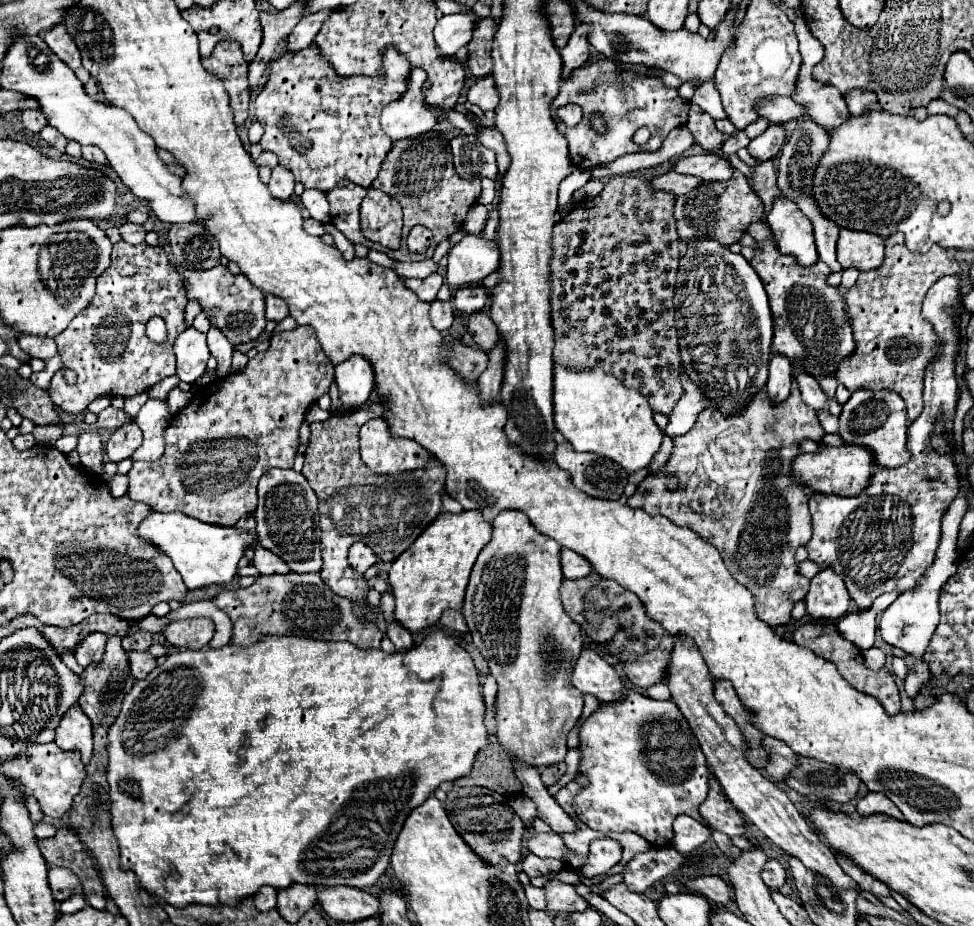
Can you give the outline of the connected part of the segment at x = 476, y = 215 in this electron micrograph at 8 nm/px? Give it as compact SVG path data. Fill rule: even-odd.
M478 203L478 205L474 205L474 207L470 209L470 213L468 213L466 221L464 221L464 227L466 227L472 235L478 235L478 233L484 229L486 219L488 219L488 207L484 207L484 205Z

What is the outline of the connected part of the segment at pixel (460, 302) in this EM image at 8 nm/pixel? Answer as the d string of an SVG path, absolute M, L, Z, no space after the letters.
M468 285L468 287L460 287L454 293L454 307L460 313L478 313L484 309L486 299L488 299L490 291L478 285Z

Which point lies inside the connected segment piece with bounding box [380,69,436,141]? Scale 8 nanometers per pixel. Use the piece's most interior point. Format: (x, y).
(409, 116)

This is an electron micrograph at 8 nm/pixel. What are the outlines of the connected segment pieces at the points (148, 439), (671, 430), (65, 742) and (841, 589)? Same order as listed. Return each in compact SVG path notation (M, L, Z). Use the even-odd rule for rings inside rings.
M148 399L134 421L144 433L144 443L136 449L132 459L134 461L160 459L164 453L164 429L172 421L168 405L158 399Z
M684 367L680 373L680 379L682 379L684 393L682 393L680 401L674 405L674 411L670 413L670 423L664 429L664 435L672 437L672 439L688 433L692 429L698 413L712 405L712 401L708 401L708 397L704 397L704 393L700 393L700 387L686 375Z
M72 705L68 713L64 713L62 721L54 729L56 737L54 743L64 749L72 751L78 749L82 753L82 761L88 763L92 757L92 725L80 705Z
M822 569L810 585L810 591L806 595L806 611L812 619L826 619L826 621L838 621L846 615L850 607L848 589L840 575L836 575L832 569Z

